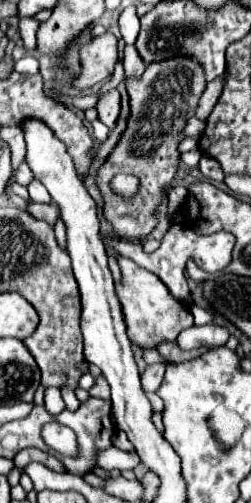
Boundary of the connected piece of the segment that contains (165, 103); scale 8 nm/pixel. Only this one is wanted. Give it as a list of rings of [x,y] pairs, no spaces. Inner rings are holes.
[[[171,58],[169,62],[151,62],[141,78],[127,78],[125,86],[129,92],[127,130],[97,172],[97,188],[105,202],[105,218],[113,224],[117,236],[139,240],[147,238],[159,222],[157,210],[179,166],[177,146],[185,138],[185,122],[195,116],[197,102],[207,82],[199,62],[193,62],[193,58]],[[119,172],[135,174],[141,180],[135,198],[123,200],[109,192],[109,180]]]

